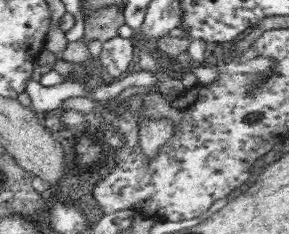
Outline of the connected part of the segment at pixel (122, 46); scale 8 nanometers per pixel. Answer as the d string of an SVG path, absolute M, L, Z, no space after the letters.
M117 36L103 42L97 62L106 67L104 80L116 80L128 73L134 50L134 40L129 38Z

